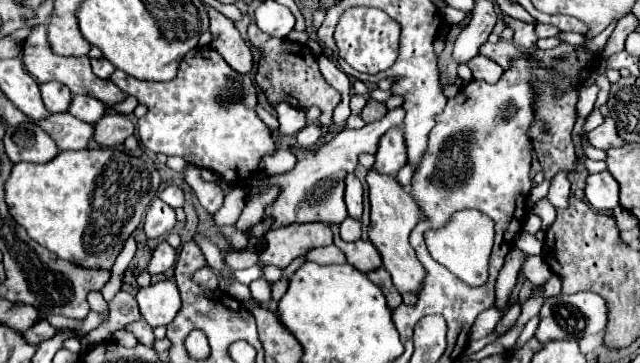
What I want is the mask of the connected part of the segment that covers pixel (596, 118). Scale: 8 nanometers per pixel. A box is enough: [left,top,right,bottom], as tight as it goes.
[580,108,604,151]

